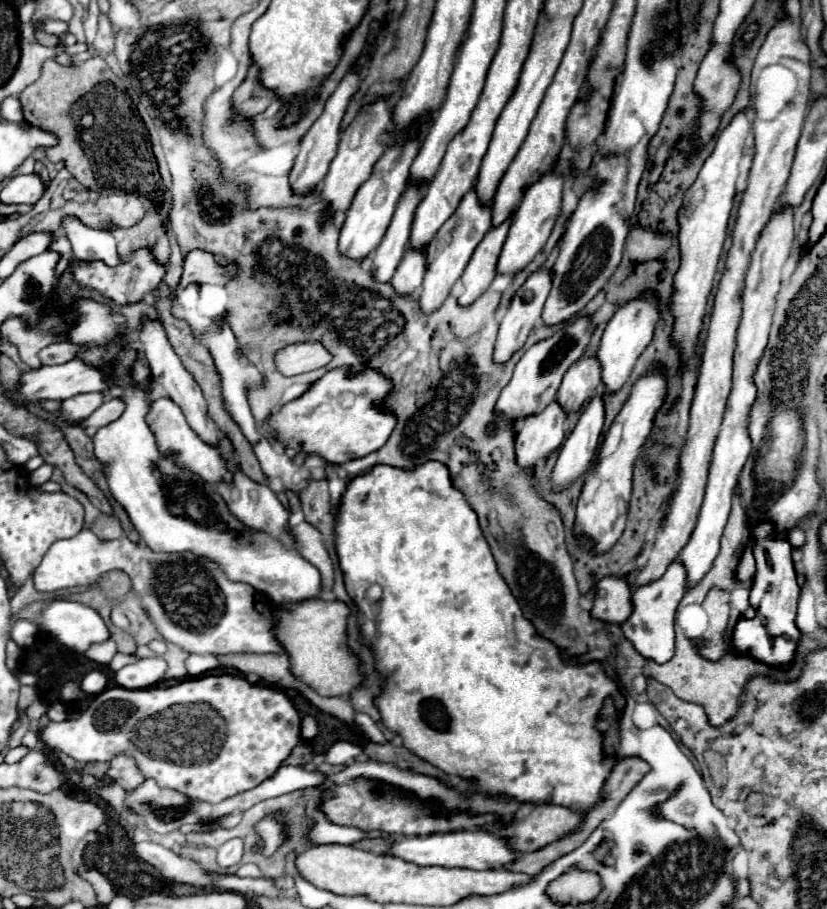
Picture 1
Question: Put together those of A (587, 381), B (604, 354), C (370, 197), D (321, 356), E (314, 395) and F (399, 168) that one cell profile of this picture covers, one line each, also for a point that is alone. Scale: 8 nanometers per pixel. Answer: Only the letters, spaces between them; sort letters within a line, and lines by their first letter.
A
B
C F
D
E

